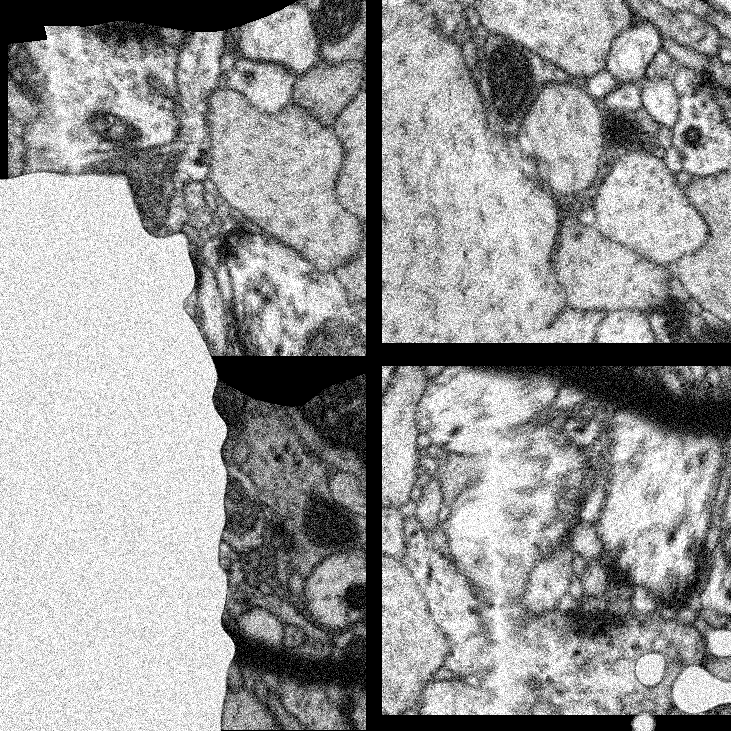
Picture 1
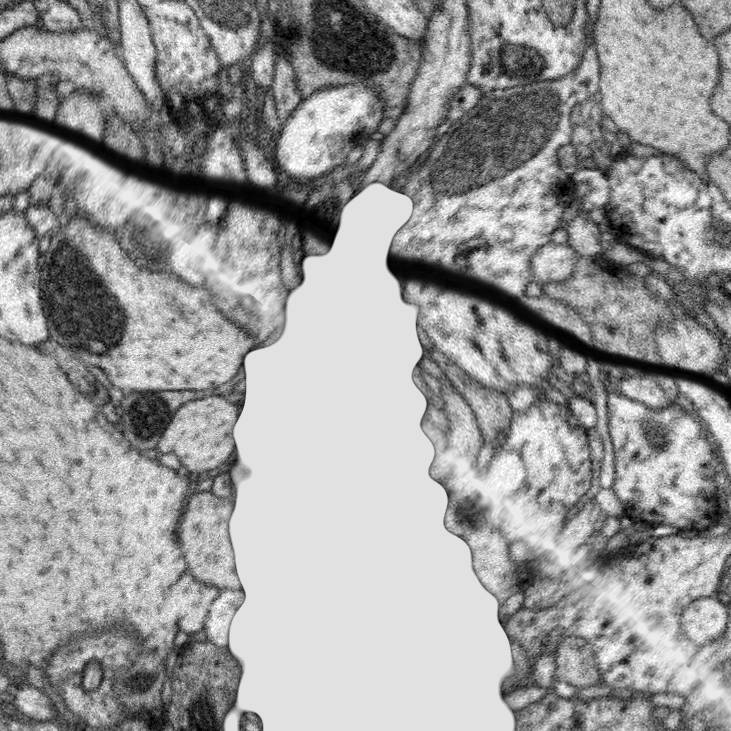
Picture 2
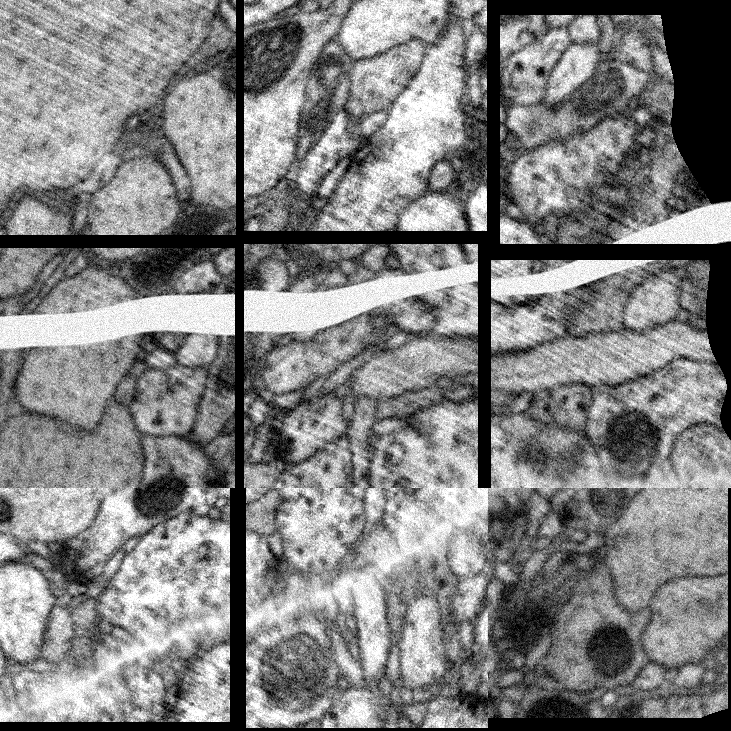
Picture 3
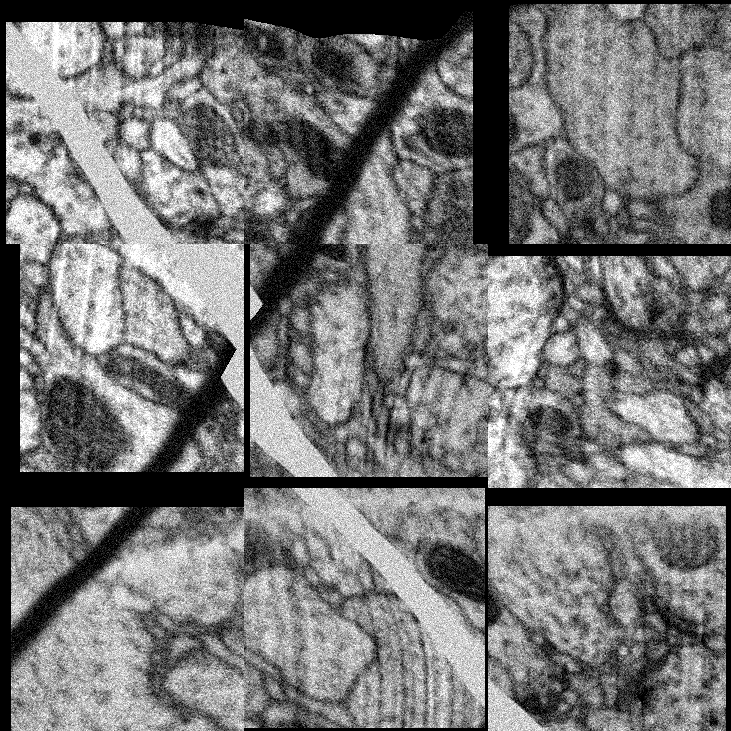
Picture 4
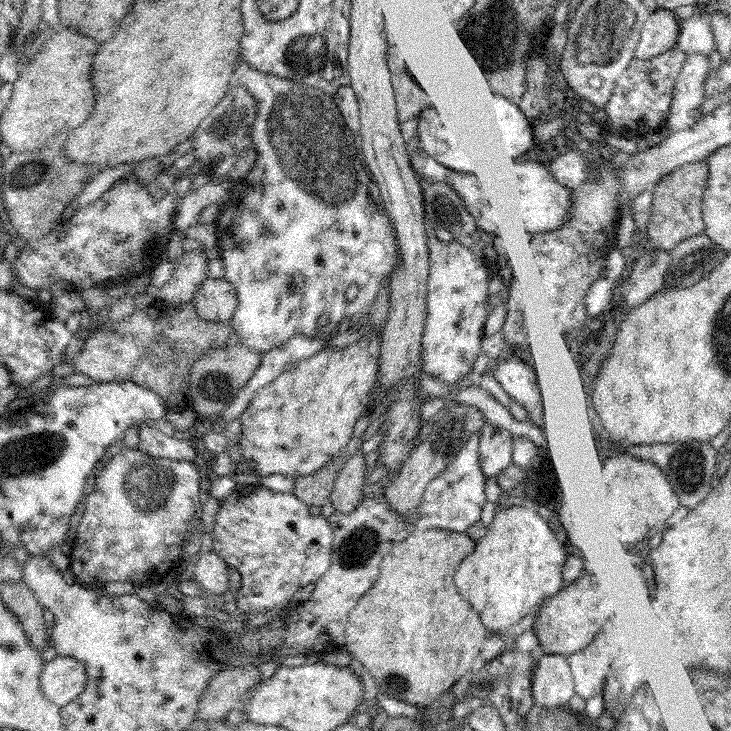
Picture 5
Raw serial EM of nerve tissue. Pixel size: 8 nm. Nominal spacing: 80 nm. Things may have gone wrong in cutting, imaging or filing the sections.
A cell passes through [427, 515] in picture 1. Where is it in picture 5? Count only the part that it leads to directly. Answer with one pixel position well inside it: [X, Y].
[346, 493]

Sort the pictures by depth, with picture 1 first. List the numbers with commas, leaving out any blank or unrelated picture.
1, 2, 5, 4, 3

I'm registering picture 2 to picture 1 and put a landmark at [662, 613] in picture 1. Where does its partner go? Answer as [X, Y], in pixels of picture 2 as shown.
[683, 532]

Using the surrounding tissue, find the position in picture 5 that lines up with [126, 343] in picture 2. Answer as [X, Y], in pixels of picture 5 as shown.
[708, 369]

